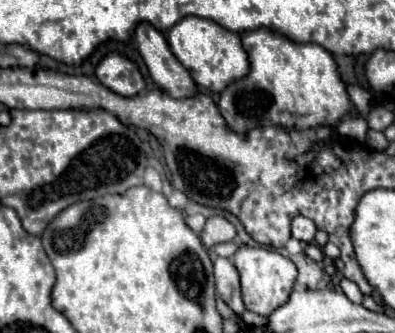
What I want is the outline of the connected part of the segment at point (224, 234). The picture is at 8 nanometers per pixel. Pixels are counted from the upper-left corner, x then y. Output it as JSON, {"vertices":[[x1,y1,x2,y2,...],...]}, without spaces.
{"vertices":[[220,215,210,217,210,219,206,221,202,233,200,233,200,239,202,239,202,243,204,243,208,249,214,247,214,245,218,245,218,243,232,241,234,237,236,237,234,225,232,225,226,217,220,217]]}

